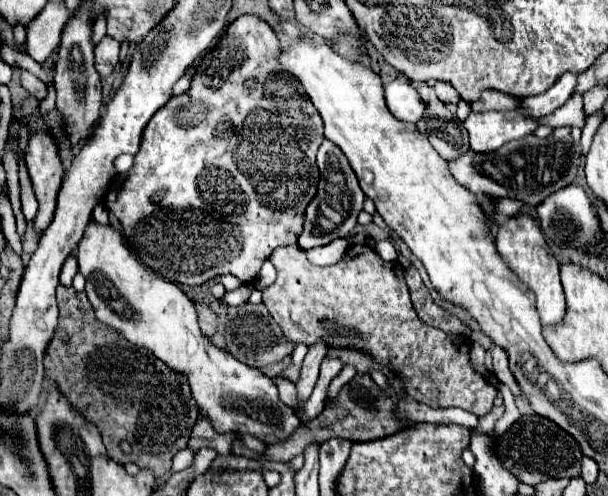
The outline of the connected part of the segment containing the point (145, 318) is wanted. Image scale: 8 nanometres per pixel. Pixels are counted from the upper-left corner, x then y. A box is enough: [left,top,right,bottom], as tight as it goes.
[75,225,299,445]

